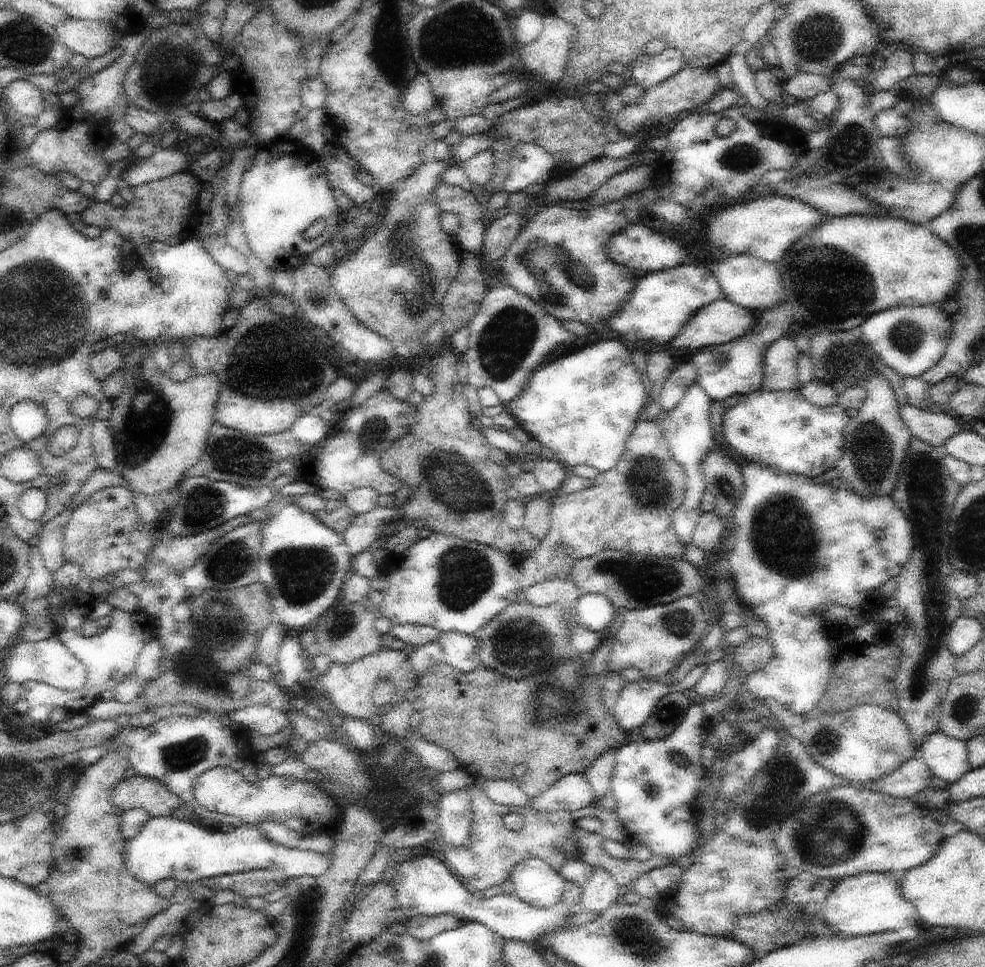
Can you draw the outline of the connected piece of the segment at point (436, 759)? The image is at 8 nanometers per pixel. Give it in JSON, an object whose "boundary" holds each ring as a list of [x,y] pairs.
{"boundary":[[[416,724],[413,725],[412,732],[408,735],[404,745],[421,756],[424,765],[431,769],[432,773],[455,771],[460,768],[460,764],[452,752],[437,744],[424,740],[416,730]]]}

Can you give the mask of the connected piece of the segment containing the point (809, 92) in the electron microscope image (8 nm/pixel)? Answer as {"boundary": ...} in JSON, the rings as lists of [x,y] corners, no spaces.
{"boundary":[[[798,73],[794,78],[784,81],[785,96],[792,95],[800,100],[811,101],[818,93],[830,91],[832,76],[816,73]]]}

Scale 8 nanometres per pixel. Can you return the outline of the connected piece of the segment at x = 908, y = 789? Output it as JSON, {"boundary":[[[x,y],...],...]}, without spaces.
{"boundary":[[[916,757],[905,762],[892,774],[871,783],[862,783],[860,786],[895,797],[913,797],[930,787],[934,776],[935,774],[926,762]]]}

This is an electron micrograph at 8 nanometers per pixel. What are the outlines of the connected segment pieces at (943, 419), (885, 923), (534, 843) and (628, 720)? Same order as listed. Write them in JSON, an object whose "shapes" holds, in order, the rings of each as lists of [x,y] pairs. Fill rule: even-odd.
{"shapes":[[[[910,403],[899,406],[899,413],[914,437],[935,447],[942,448],[947,440],[962,431],[959,419],[953,413],[932,413]]],[[[865,872],[844,877],[827,896],[820,909],[822,917],[836,935],[845,937],[882,934],[914,926],[918,922],[916,907],[902,896],[901,882],[893,882],[889,873]]],[[[475,784],[468,788],[473,798],[473,819],[468,844],[454,846],[446,841],[440,841],[440,851],[445,854],[446,862],[460,879],[464,878],[470,886],[482,891],[504,884],[511,878],[514,867],[524,859],[541,858],[557,871],[566,864],[563,844],[571,837],[576,827],[576,819],[570,811],[539,813],[530,806],[520,808],[501,805],[490,800]],[[510,812],[523,816],[522,829],[513,831],[504,825],[504,816]]],[[[642,678],[637,682],[627,682],[613,712],[618,726],[621,726],[626,734],[637,735],[640,728],[646,724],[658,700],[673,688],[668,681],[648,681]]]]}

